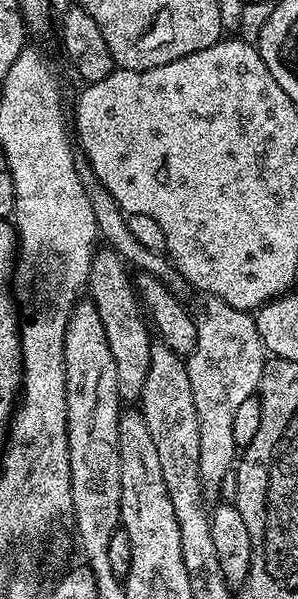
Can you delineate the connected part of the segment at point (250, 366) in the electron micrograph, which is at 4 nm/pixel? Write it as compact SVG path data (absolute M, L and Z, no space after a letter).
M206 297L204 301L201 311L195 314L197 343L195 352L187 358L187 376L195 396L195 412L199 416L201 485L209 491L220 488L225 473L228 470L230 473L238 457L239 448L231 436L231 424L239 404L258 393L267 351L259 340L256 317L250 311L231 308L231 304L218 298Z

